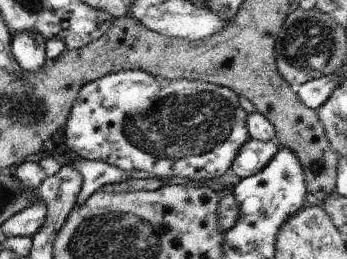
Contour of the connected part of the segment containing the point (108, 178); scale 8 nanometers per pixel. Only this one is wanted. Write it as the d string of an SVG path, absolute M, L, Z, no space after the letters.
M77 156L69 164L82 175L83 180L81 191L76 197L75 206L82 205L91 194L100 191L106 185L130 180L125 171L121 171L119 168L104 161L91 161Z

